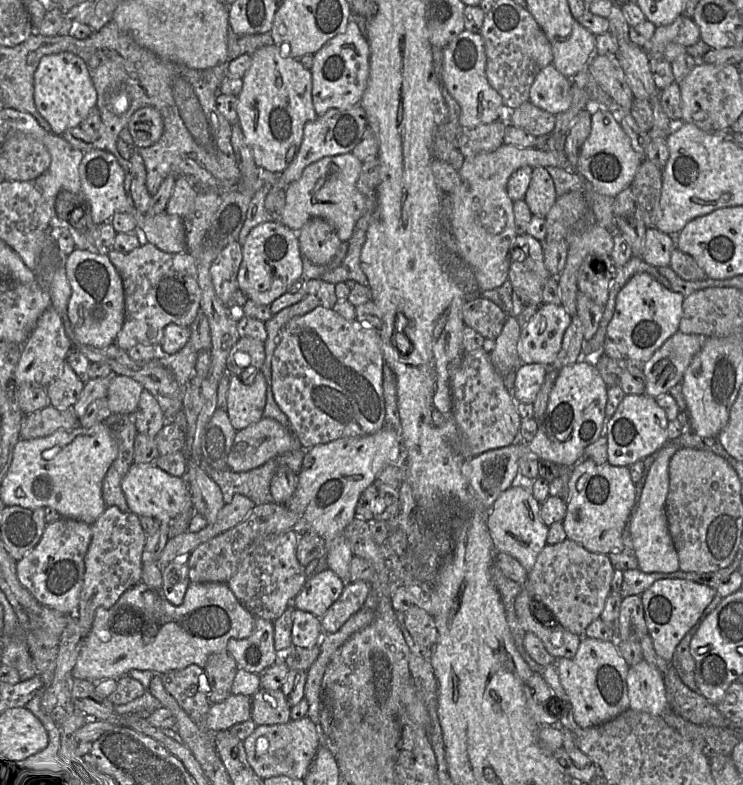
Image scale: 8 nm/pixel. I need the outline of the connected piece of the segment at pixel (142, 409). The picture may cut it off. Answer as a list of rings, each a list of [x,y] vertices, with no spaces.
[[[146,389],[142,390],[134,415],[137,432],[153,438],[166,424],[166,419],[157,399]]]

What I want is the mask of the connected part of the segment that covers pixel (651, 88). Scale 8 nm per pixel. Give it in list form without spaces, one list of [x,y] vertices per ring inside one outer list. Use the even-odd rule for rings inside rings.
[[[634,43],[620,44],[616,52],[634,99],[647,99],[657,95],[659,90],[650,71],[650,57]]]

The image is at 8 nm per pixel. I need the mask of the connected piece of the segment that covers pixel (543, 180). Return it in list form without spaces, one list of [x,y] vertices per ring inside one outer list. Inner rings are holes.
[[[535,167],[524,196],[532,215],[545,218],[556,200],[553,179],[544,167]]]

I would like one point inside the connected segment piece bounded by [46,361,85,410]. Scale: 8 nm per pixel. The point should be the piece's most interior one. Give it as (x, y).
(63, 392)

